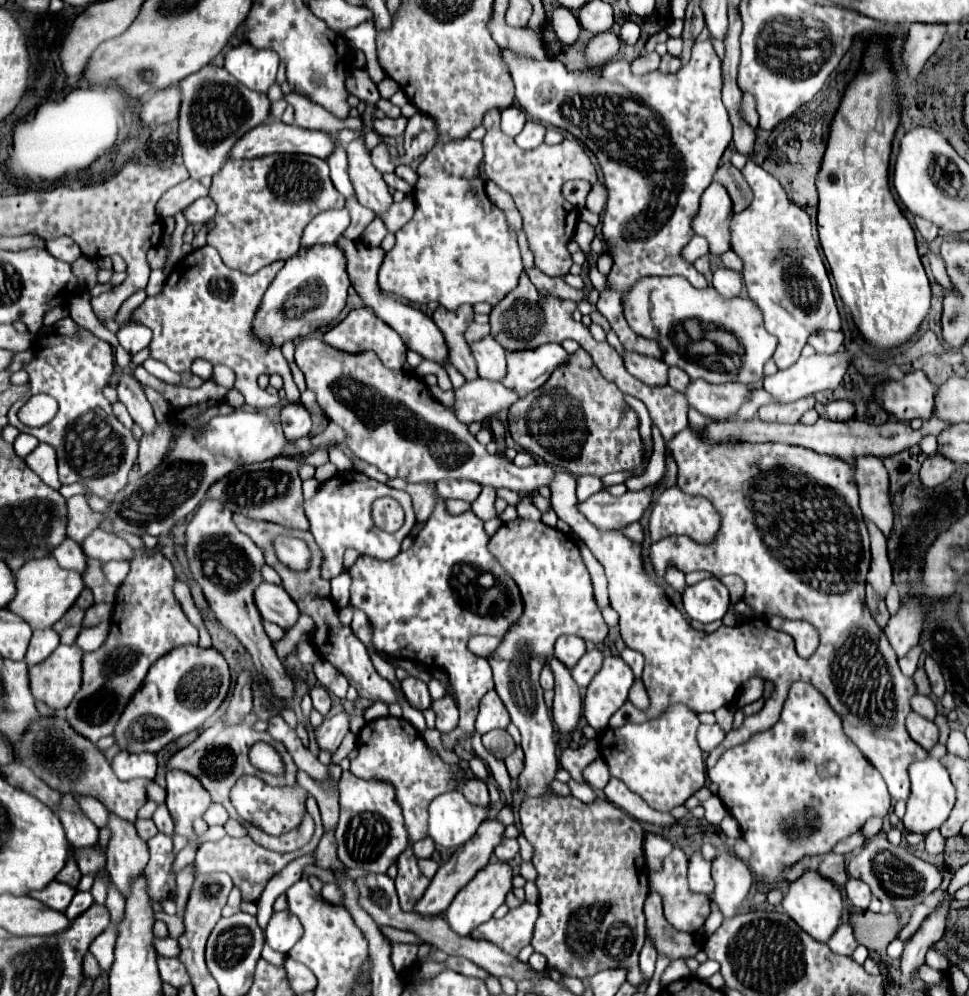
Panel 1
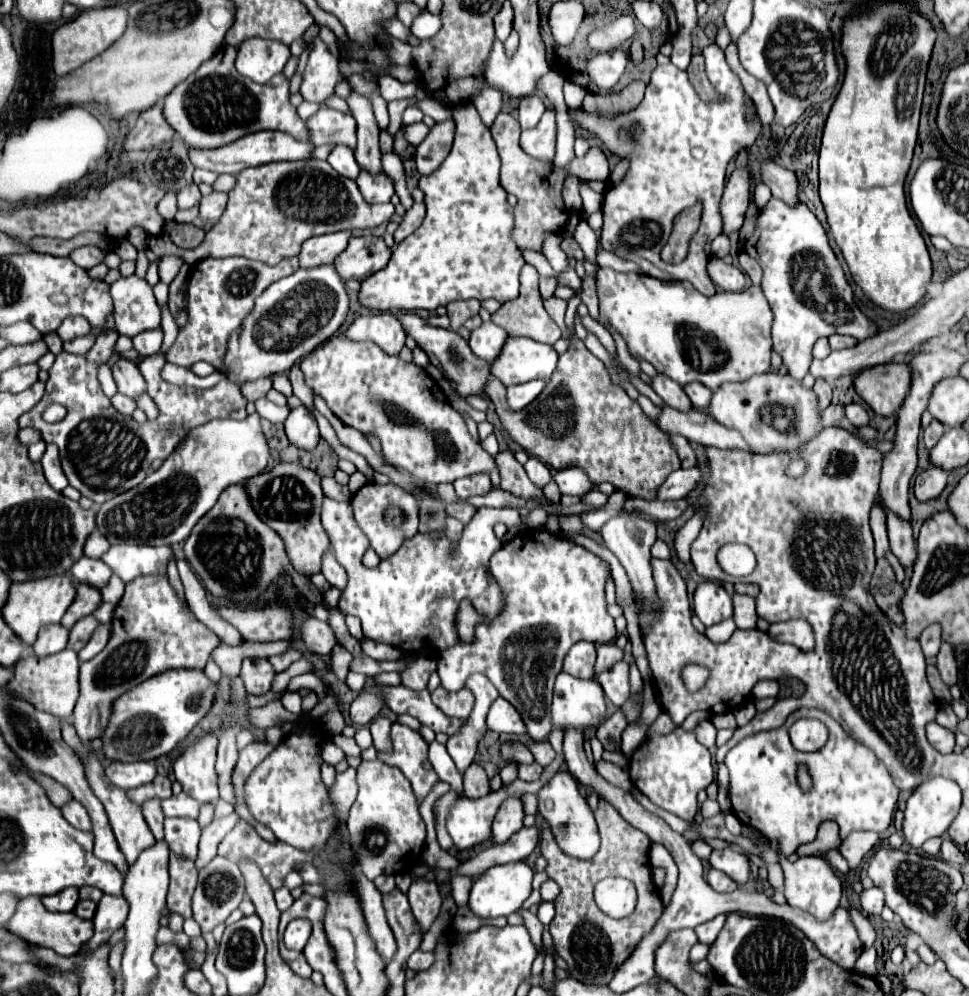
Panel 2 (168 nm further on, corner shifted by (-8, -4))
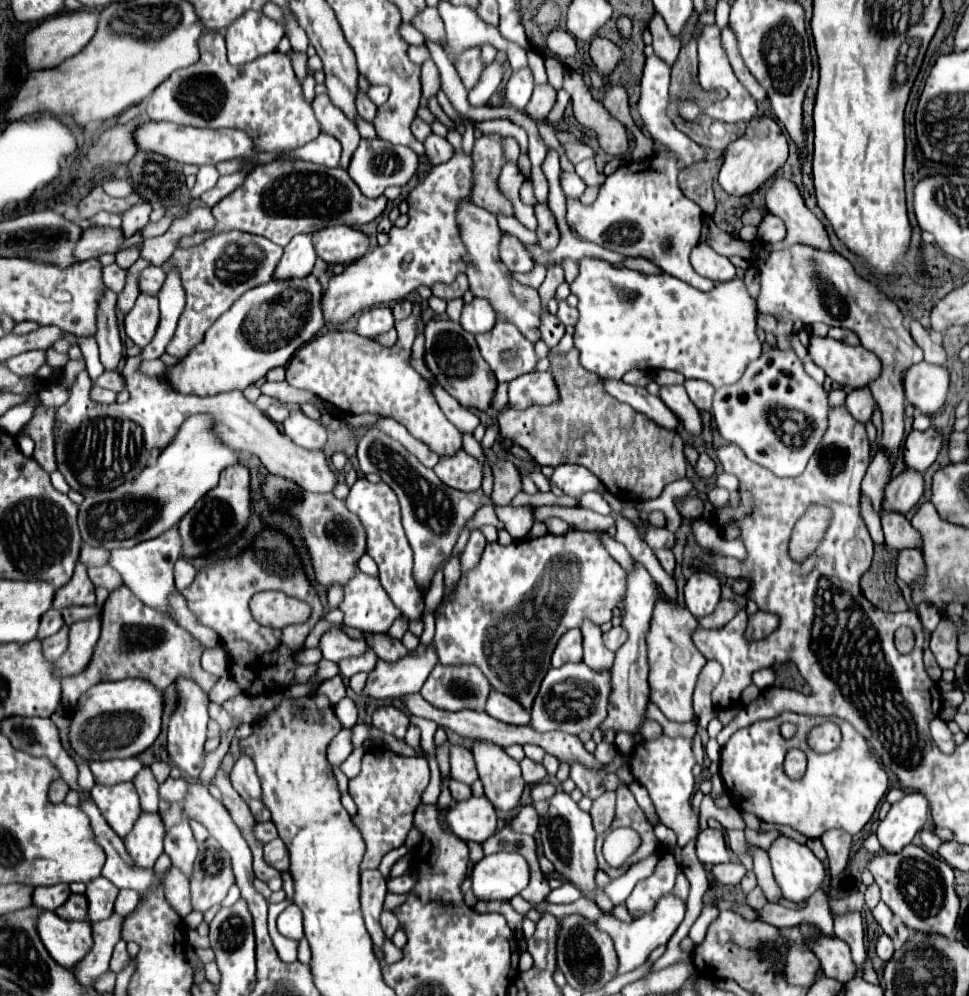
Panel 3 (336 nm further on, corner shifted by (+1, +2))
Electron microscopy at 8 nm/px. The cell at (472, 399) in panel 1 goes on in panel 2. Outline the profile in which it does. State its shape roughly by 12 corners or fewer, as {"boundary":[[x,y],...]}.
{"boundary":[[546,381],[522,383],[506,389],[510,409],[532,403]]}

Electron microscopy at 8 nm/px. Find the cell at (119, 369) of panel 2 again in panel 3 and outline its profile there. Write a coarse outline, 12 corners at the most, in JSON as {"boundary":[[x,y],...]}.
{"boundary":[[117,293],[99,299],[95,339],[101,363],[115,371],[123,359],[117,327]]}

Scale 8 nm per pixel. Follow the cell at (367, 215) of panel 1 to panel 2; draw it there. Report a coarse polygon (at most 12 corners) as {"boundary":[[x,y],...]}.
{"boundary":[[362,171],[356,183],[370,205],[394,195],[392,179],[384,173]]}

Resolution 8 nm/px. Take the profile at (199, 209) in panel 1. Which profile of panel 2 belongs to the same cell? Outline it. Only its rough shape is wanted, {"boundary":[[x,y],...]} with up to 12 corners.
{"boundary":[[228,195],[202,197],[200,219],[218,221],[226,209]]}

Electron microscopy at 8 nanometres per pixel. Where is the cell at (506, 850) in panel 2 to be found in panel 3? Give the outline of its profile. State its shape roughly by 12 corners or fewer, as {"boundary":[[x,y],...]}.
{"boundary":[[529,803],[513,821],[513,831],[533,835],[539,813]]}

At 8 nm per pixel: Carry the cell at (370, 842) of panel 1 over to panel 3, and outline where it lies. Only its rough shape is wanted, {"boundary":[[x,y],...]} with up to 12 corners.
{"boundary":[[365,753],[353,821],[377,869],[405,843],[429,785],[425,757]]}

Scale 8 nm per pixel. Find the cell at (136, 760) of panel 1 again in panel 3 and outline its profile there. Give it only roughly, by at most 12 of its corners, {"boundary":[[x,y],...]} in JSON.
{"boundary":[[135,757],[89,763],[95,783],[131,781],[143,763]]}

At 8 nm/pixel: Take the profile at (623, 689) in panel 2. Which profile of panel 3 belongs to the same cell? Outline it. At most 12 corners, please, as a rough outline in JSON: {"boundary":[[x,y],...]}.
{"boundary":[[583,621],[583,661],[595,671],[611,669],[615,653],[601,629]]}

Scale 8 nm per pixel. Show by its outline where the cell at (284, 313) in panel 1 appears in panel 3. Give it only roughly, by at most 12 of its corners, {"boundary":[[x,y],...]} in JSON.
{"boundary":[[313,275],[241,295],[165,381],[245,391],[323,327]]}

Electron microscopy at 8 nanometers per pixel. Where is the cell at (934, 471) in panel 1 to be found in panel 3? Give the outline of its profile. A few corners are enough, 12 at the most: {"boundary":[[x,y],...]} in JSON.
{"boundary":[[903,471],[885,489],[883,509],[907,515],[923,495],[923,477]]}

